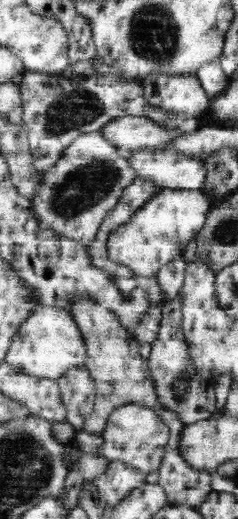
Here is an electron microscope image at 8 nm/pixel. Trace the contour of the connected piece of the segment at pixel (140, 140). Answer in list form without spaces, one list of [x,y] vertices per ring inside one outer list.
[[[125,115],[106,122],[98,130],[100,135],[117,150],[127,154],[132,151],[159,151],[181,130],[163,130],[145,117]]]

